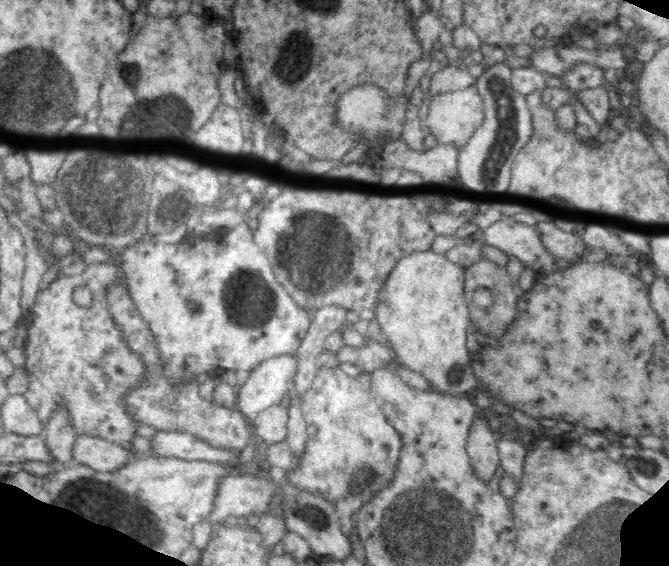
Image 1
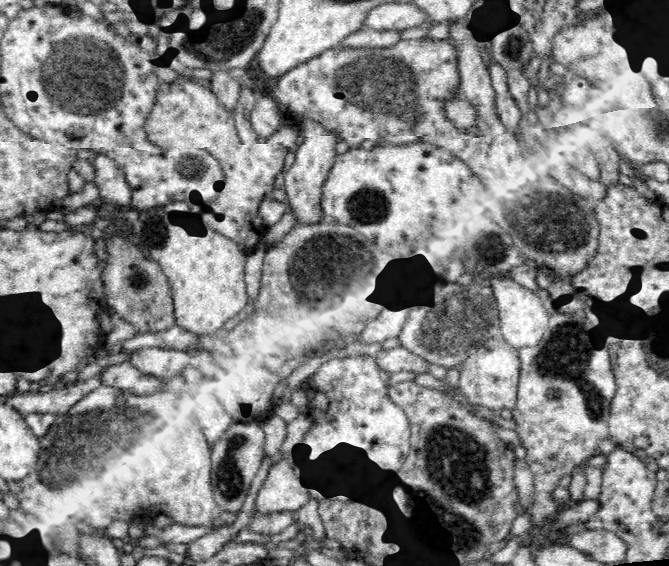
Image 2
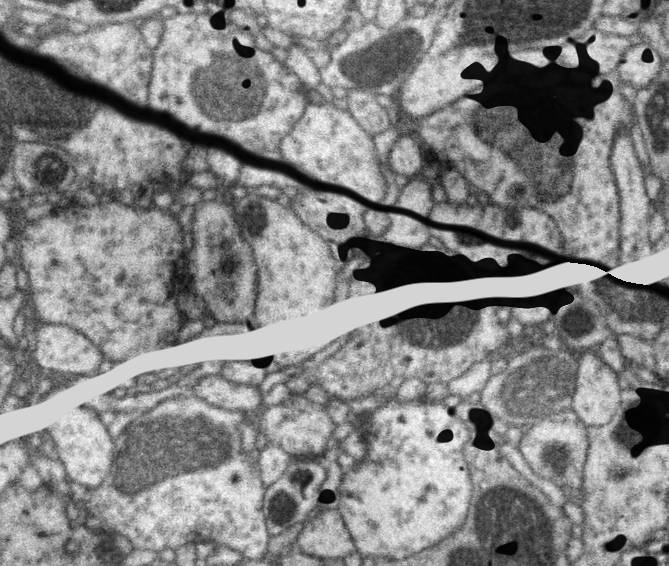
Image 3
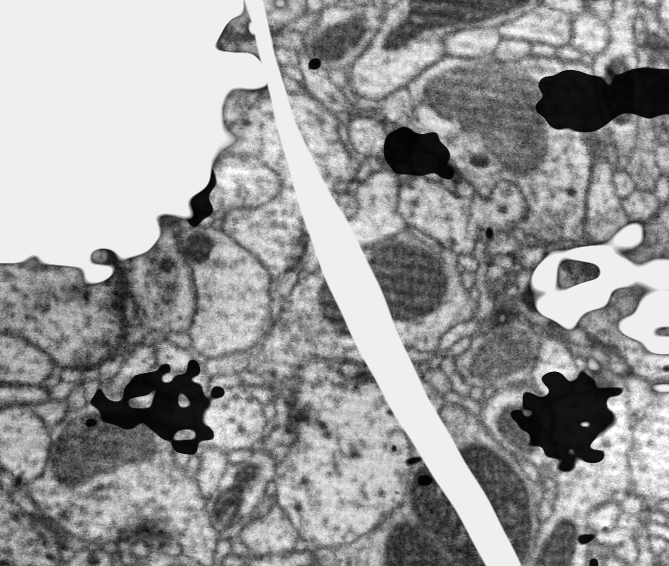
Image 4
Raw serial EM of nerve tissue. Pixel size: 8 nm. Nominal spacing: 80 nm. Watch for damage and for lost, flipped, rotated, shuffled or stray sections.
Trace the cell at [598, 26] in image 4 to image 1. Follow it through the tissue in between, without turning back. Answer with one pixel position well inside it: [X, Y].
[17, 416]

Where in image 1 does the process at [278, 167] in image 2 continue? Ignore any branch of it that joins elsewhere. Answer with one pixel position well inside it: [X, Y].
[351, 452]

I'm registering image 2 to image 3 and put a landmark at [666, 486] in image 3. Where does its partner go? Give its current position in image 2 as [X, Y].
[607, 399]

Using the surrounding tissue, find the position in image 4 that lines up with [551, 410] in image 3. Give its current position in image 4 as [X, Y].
[509, 379]

